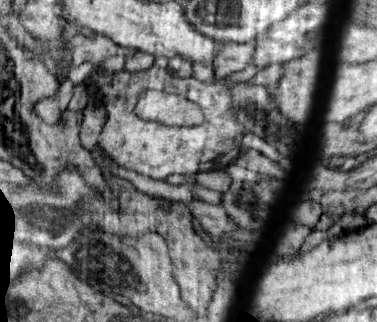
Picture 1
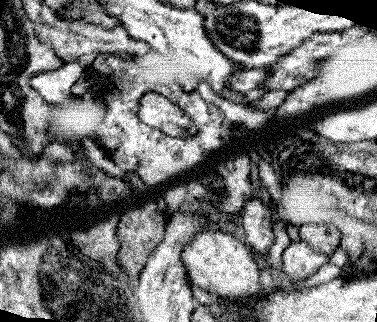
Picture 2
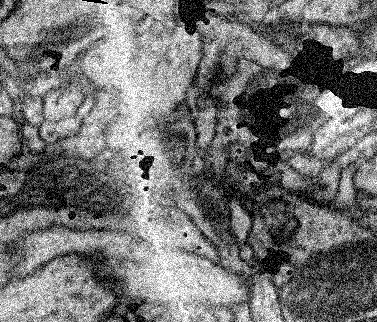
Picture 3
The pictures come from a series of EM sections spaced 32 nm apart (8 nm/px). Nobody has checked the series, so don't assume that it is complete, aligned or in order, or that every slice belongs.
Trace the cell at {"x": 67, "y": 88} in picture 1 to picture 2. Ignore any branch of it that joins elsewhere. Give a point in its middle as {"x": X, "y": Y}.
{"x": 55, "y": 88}

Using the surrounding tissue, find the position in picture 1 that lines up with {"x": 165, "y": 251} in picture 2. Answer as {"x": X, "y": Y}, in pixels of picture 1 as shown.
{"x": 224, "y": 283}

